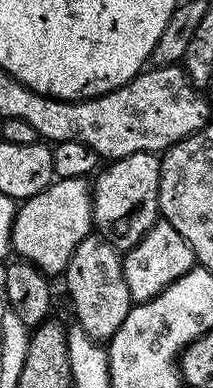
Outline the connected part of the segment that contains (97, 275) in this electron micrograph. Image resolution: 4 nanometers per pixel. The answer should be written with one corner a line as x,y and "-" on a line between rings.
97,234
87,235
78,249
74,249
68,268
62,272
63,279
64,287
72,298
72,311
76,314
75,322
78,326
93,340
111,339
126,319
126,313
130,313
134,306
130,289
126,289
121,252

